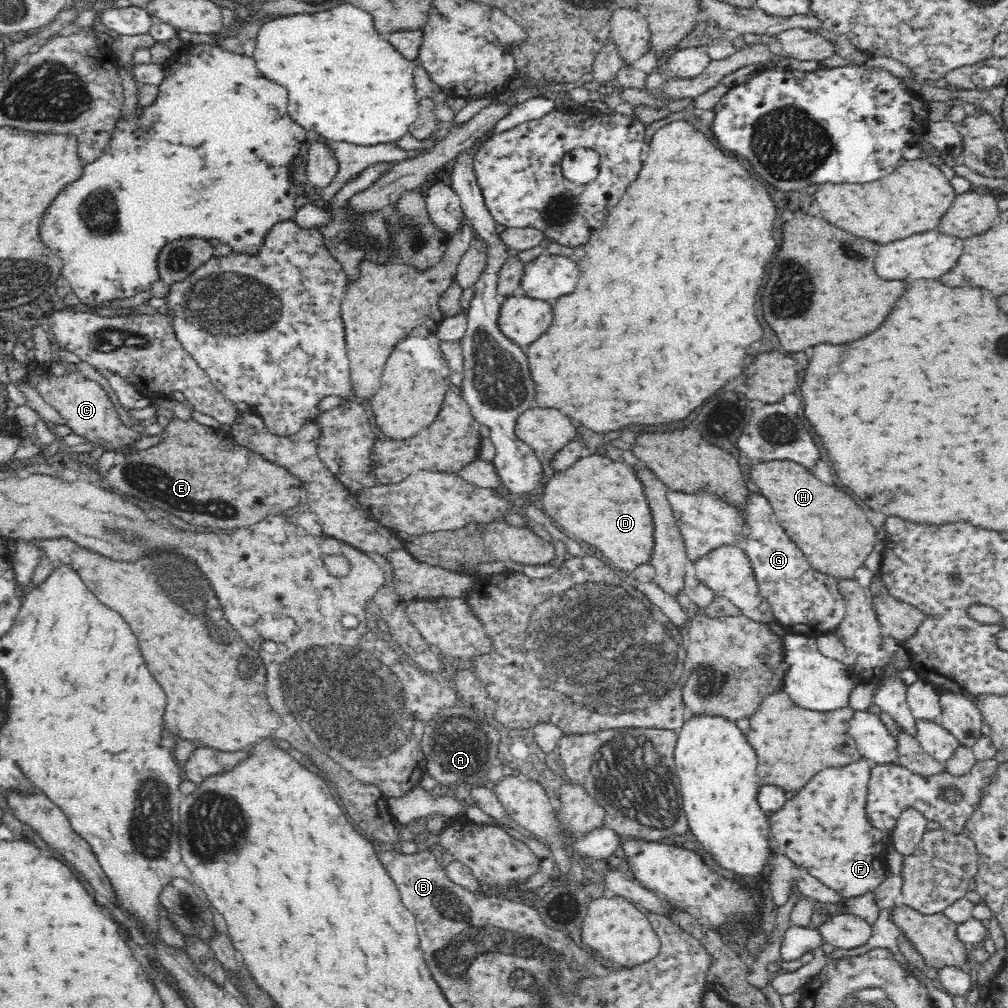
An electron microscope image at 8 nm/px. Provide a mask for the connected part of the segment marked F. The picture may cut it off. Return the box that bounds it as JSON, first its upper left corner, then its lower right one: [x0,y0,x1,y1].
[769,759,888,899]

